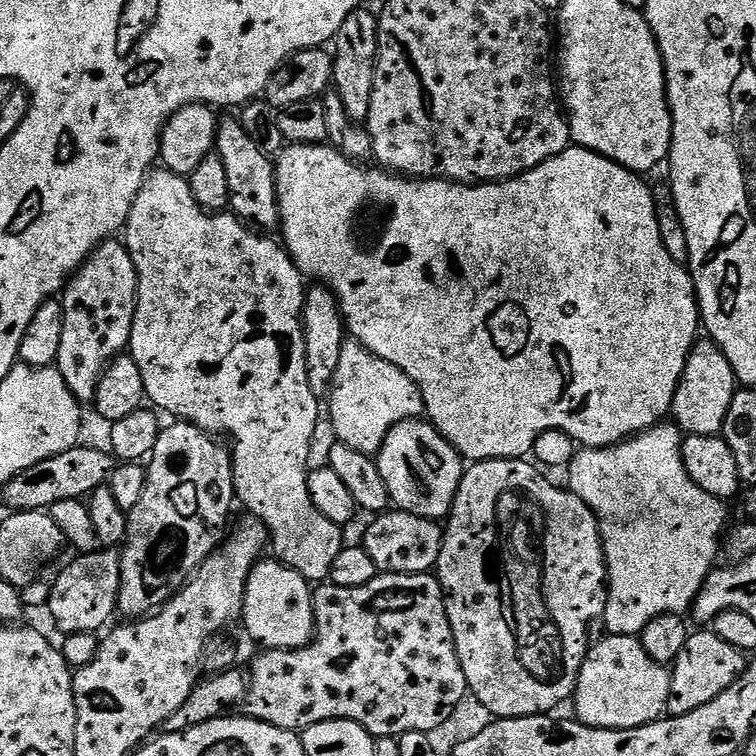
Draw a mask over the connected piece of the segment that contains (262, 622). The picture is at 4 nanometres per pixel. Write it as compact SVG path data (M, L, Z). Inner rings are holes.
M275 558L257 559L244 591L242 625L244 624L245 630L248 631L249 638L260 644L256 646L264 650L291 650L306 646L312 640L312 633L316 631L312 593L310 581L290 566Z

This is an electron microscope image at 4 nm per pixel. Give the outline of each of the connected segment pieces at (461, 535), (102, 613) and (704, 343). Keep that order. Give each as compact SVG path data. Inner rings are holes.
M513 458L511 460L477 460L469 463L464 469L464 477L460 480L460 485L456 491L456 497L452 503L452 511L446 517L446 527L444 528L444 541L442 542L442 550L440 557L434 569L435 575L438 577L440 587L444 589L444 598L448 606L448 617L450 618L450 630L454 634L454 646L458 654L458 662L462 666L462 674L466 674L466 682L468 683L468 691L476 700L489 712L489 717L499 718L501 720L509 720L510 718L522 718L523 716L543 716L552 714L552 711L559 706L563 700L571 701L576 691L576 683L578 682L578 674L584 665L584 659L588 657L590 647L590 639L588 640L588 631L592 628L592 623L599 621L604 614L604 607L608 601L608 567L604 561L604 550L600 543L600 533L596 522L596 515L590 510L590 506L586 506L586 502L582 502L582 498L578 498L567 487L559 488L556 484L551 484L547 480L545 473L541 471L535 463L529 462L524 458Z
M112 550L86 552L75 557L50 584L46 612L52 615L60 634L99 633L109 627L108 619L118 612L120 601L120 557ZM108 624L108 625L107 625Z
M711 338L697 339L672 399L671 419L681 433L689 436L721 435L726 414L730 414L730 402L734 402L737 391L736 372L730 366L726 354L722 354L720 347Z

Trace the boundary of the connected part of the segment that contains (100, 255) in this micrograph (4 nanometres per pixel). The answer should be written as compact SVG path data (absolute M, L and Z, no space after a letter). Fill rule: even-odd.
M116 238L103 240L65 284L58 300L63 312L62 338L54 366L81 405L95 401L104 371L131 345L137 294L138 274L128 246Z

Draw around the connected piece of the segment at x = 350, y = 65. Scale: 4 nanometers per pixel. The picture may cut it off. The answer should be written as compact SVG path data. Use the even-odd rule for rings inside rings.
M367 7L354 10L346 18L346 22L342 22L342 26L338 30L334 41L334 59L332 62L332 84L334 91L338 94L338 98L342 98L342 106L346 106L346 114L350 114L350 118L357 122L367 121L370 114L370 98L374 98L374 74L376 73L376 55L378 54L378 16L375 11L368 12Z

